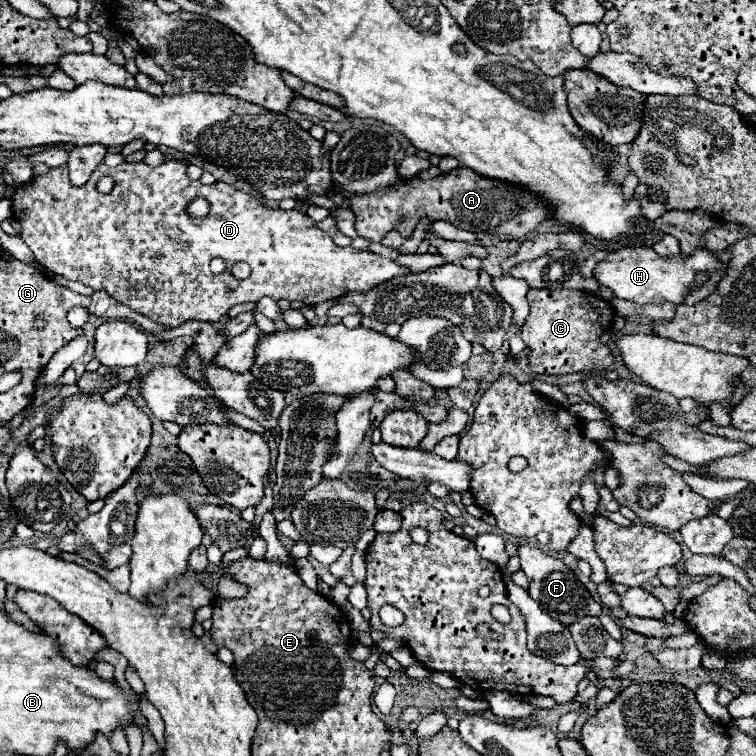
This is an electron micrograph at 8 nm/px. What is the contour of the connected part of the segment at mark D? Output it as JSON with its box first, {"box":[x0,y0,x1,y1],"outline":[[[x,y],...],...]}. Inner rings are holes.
{"box":[12,160,408,328],"outline":[[[166,160],[158,168],[144,162],[122,162],[116,168],[98,164],[82,188],[70,184],[66,164],[50,168],[46,174],[32,176],[26,184],[16,188],[12,194],[12,212],[22,226],[22,240],[40,264],[68,280],[82,282],[92,290],[106,290],[120,304],[130,306],[166,328],[178,328],[188,320],[218,322],[232,306],[258,302],[264,296],[270,296],[272,300],[298,300],[314,306],[326,300],[338,300],[348,292],[368,292],[384,280],[408,274],[408,270],[394,260],[376,256],[368,250],[360,252],[352,246],[336,246],[326,232],[312,224],[308,214],[270,208],[224,182],[204,186],[200,180],[190,180],[186,164],[180,160]],[[106,174],[110,174],[116,184],[110,194],[100,194],[96,182]],[[200,196],[210,202],[210,214],[204,218],[190,218],[188,204]],[[212,258],[222,258],[228,270],[224,274],[214,274],[210,270]],[[236,262],[250,264],[250,278],[236,280],[230,274],[230,268]]]}

